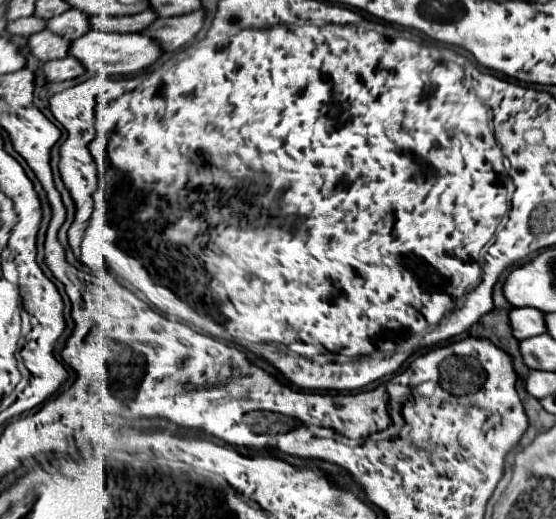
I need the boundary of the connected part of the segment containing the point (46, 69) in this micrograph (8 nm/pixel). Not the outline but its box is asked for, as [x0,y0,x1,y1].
[43,55,85,81]

